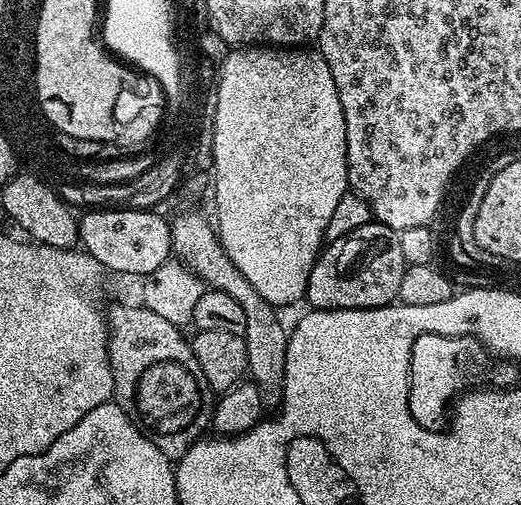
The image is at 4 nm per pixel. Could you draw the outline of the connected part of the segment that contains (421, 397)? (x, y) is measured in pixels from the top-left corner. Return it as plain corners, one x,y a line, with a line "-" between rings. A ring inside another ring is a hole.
422,335
414,343
410,355
410,371
408,372
408,406
414,423
423,429
443,430
446,418
450,413
450,406
456,398
465,391
471,390
477,384
479,377
488,373
490,354
475,337
455,337
454,335

